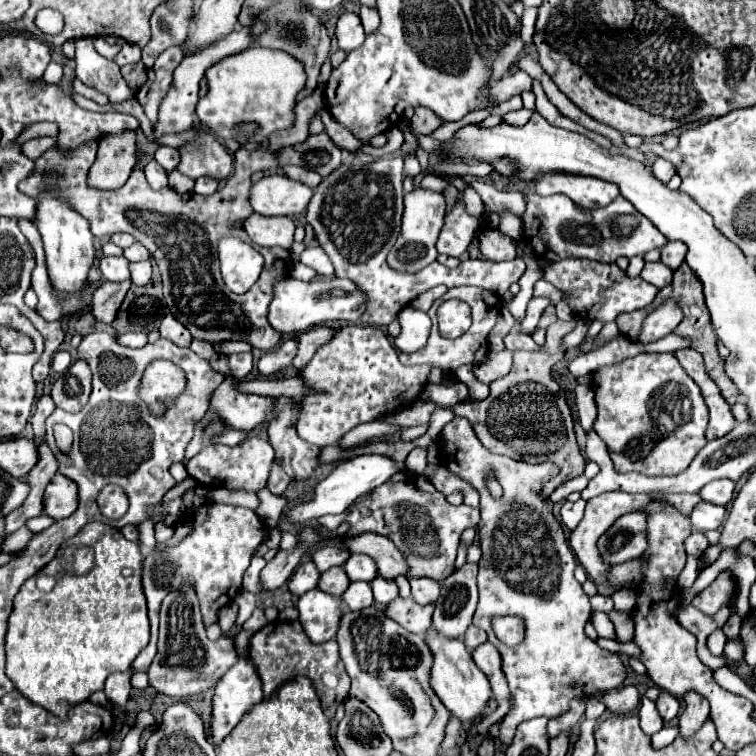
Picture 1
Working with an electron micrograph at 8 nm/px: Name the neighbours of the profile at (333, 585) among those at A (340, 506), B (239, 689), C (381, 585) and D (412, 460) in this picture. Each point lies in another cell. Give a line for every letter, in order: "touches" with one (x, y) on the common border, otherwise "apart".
A: apart
B: apart
C: apart
D: apart

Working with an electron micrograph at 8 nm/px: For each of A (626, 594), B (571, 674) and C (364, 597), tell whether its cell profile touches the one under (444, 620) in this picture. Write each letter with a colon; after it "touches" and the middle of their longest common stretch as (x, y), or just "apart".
A: apart
B: touches (477, 593)
C: apart

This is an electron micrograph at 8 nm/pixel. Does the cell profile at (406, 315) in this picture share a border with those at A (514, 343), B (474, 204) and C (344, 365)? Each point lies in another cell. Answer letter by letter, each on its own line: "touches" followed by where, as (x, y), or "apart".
A: apart
B: apart
C: touches (395, 346)

